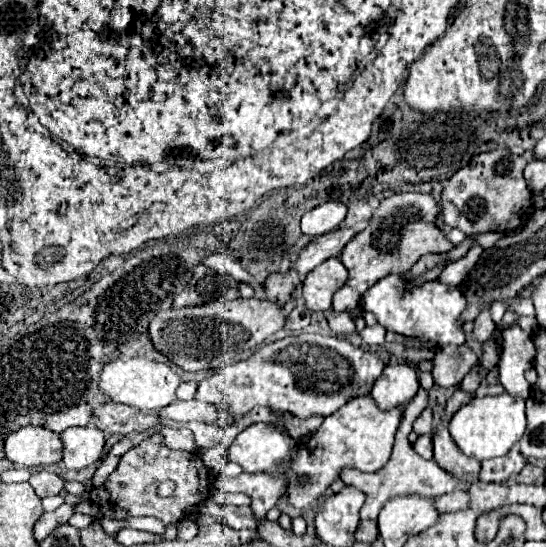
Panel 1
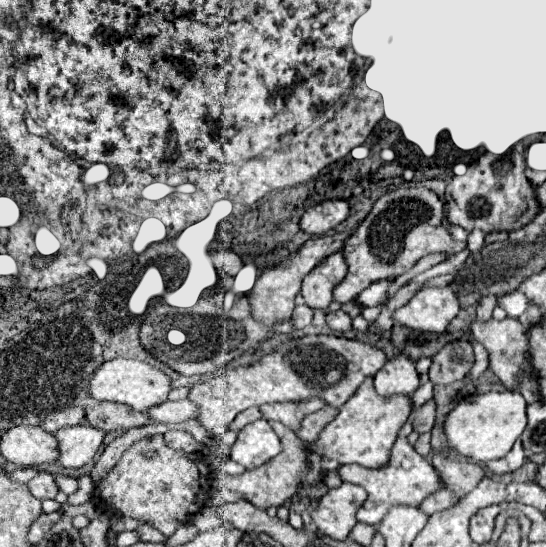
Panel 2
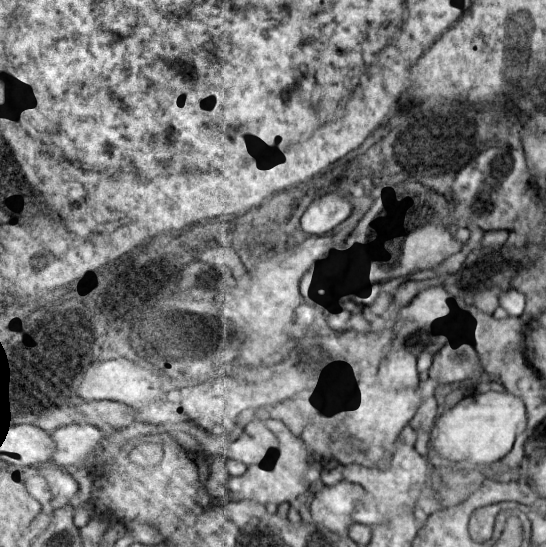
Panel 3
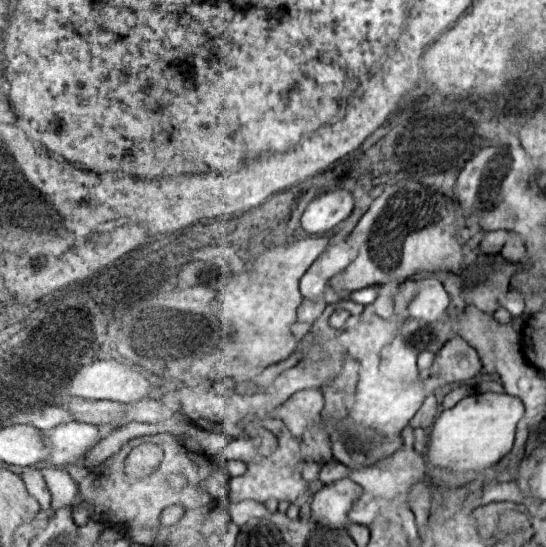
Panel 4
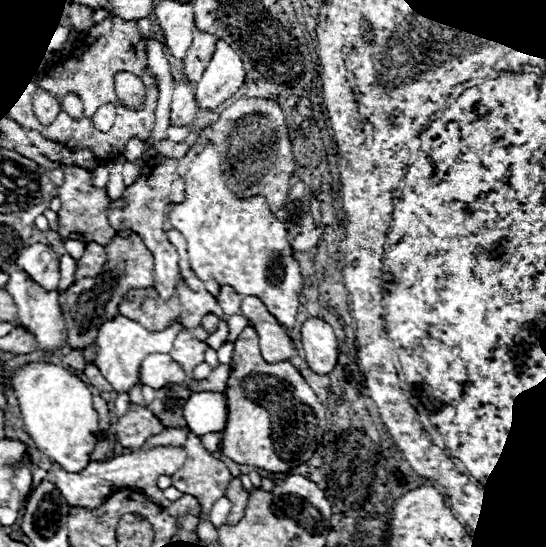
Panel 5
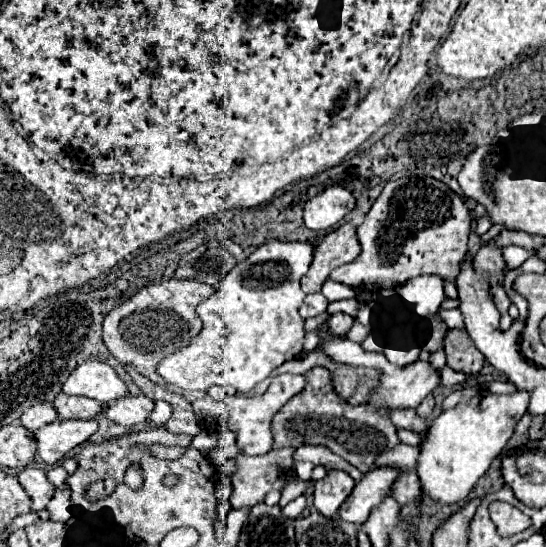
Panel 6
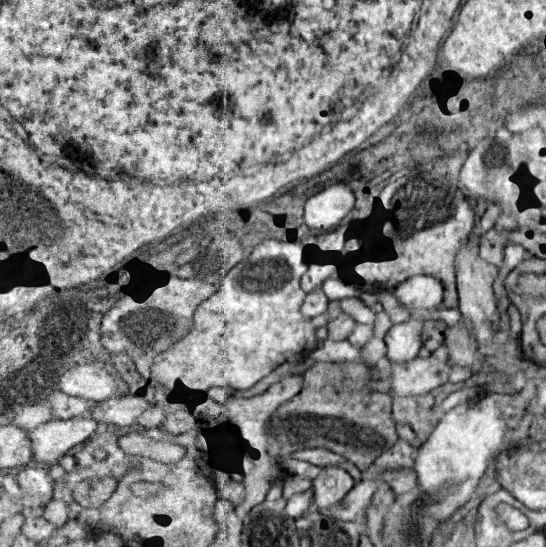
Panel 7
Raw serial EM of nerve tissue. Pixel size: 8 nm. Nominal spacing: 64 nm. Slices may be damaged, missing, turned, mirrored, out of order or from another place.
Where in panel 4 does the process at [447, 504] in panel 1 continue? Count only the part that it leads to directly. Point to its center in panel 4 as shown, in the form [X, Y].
[419, 501]

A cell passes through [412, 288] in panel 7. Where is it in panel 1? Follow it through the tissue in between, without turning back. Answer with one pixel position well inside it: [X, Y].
[431, 313]

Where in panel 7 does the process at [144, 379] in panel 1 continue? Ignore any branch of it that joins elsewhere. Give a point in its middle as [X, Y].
[93, 384]

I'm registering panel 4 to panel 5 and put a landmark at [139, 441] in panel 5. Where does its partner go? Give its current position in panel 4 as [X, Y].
[473, 352]

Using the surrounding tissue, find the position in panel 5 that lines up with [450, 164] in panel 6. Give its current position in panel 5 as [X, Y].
[325, 475]

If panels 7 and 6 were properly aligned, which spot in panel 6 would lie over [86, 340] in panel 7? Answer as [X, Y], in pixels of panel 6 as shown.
[86, 340]

